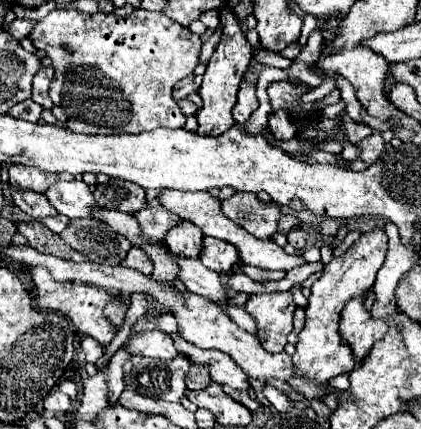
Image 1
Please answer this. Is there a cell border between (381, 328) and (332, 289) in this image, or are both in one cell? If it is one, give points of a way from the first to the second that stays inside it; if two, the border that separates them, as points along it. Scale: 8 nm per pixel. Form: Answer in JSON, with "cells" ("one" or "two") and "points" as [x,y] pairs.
{"cells":"two","points":[[359,365],[355,361],[353,350],[349,347],[346,340],[342,338],[339,329],[341,313],[347,306],[347,303],[351,299],[364,297]]}

